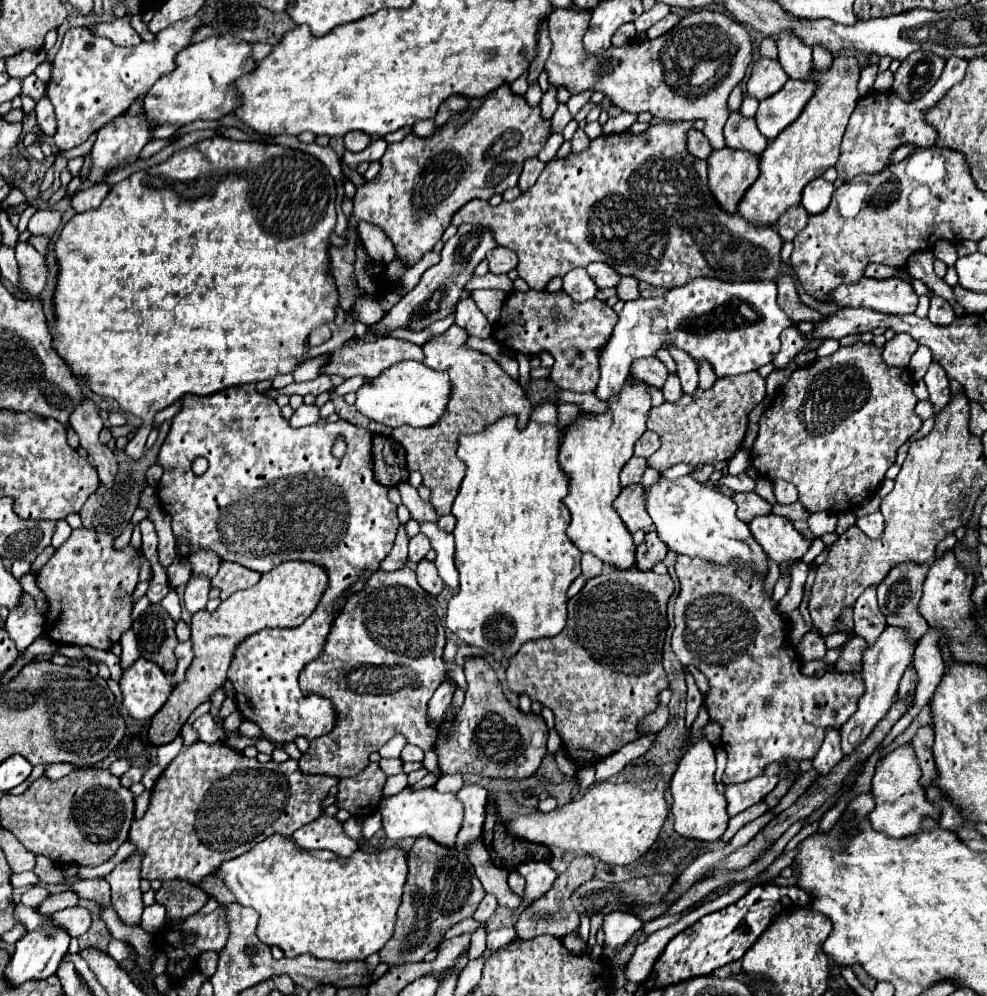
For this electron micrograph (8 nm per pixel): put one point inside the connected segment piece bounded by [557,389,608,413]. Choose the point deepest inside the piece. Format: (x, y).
(588, 401)

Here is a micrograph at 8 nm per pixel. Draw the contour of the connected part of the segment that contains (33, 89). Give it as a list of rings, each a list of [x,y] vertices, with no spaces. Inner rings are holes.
[[[28,75],[22,79],[22,93],[32,97],[34,101],[38,101],[46,91],[46,85],[36,77],[36,75]]]

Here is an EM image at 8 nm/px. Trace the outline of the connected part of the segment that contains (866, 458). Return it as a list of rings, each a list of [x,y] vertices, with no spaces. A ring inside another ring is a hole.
[[[862,341],[840,347],[830,357],[816,359],[812,367],[794,369],[780,389],[778,399],[760,417],[760,431],[750,459],[754,469],[768,481],[790,481],[798,489],[800,503],[808,513],[844,513],[856,507],[878,491],[888,467],[896,461],[896,449],[922,427],[922,419],[914,411],[918,399],[912,383],[914,379],[908,369],[886,365],[882,361],[882,349]]]

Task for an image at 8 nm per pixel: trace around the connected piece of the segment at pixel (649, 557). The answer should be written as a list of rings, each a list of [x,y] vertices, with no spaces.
[[[648,531],[644,541],[636,547],[636,565],[640,571],[650,571],[654,565],[658,565],[666,557],[668,549],[666,543],[660,541],[658,533]]]

